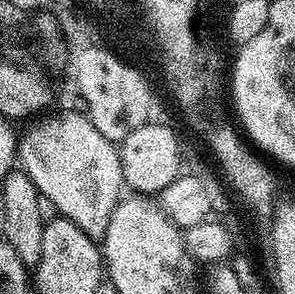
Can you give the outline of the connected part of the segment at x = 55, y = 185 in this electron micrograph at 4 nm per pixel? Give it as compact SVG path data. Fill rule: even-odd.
M83 110L52 114L37 118L28 125L33 127L19 132L16 145L19 170L25 171L30 181L34 181L40 197L54 205L59 218L74 221L82 233L94 240L103 240L114 199L108 195L96 195L92 199L92 187L121 186L122 165L117 144L102 137Z

